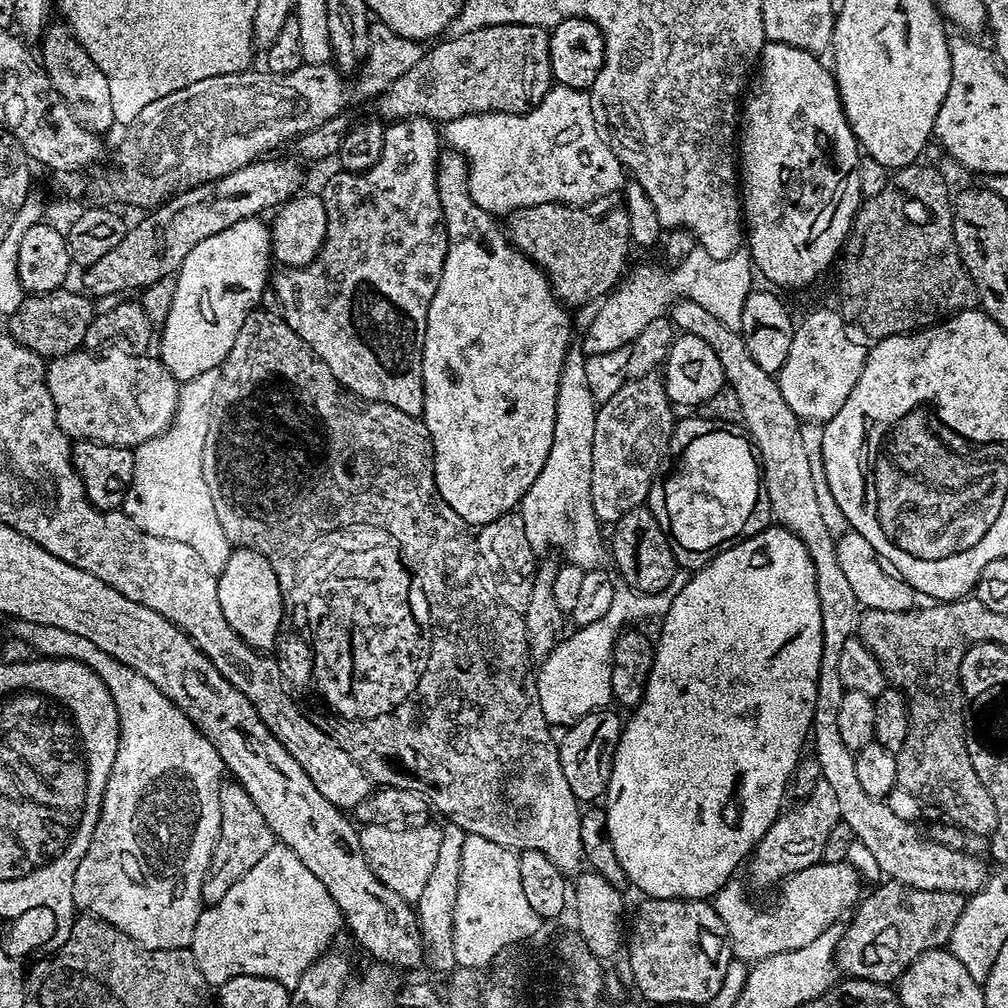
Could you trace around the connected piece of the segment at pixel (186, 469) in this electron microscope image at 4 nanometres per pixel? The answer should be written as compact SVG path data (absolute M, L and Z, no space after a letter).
M212 367L193 380L185 381L180 387L175 418L168 430L133 449L134 478L122 505L124 514L131 518L136 528L155 537L169 538L170 541L193 547L201 555L206 568L217 576L225 570L232 545L218 521L201 464L211 402L219 375L219 367Z

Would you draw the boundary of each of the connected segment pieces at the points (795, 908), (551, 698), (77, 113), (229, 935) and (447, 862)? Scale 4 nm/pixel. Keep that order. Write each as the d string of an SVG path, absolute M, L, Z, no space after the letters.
M851 863L837 864L831 869L832 881L829 884L812 884L812 868L795 872L779 885L780 897L773 908L760 908L754 901L748 900L748 892L744 889L745 881L733 878L716 893L714 907L716 913L728 931L728 939L733 957L745 962L764 960L767 956L782 954L790 950L798 950L802 946L810 946L818 934L826 927L824 916L832 922L835 916L851 913L861 899L861 877Z
M603 623L585 624L575 629L572 637L561 639L551 653L543 657L540 672L535 677L542 714L548 724L573 725L586 714L607 709L613 703L612 695L612 646L611 639L604 640Z
M49 23L42 37L44 73L50 78L54 90L58 90L58 94L62 94L66 106L70 106L74 118L78 118L80 125L97 134L104 134L104 131L118 120L114 114L106 74L102 74L102 70L98 70L94 58L90 58L90 54L86 54L86 50L77 42L76 36L67 23L59 23Z
M274 846L217 904L201 911L191 949L210 986L224 984L237 974L265 976L293 986L329 947L328 939L339 928L340 907L330 898L330 890L302 866L298 854Z
M445 823L441 829L441 849L438 850L438 862L430 874L426 887L422 890L422 898L416 901L417 920L420 923L421 939L426 945L428 960L444 974L451 973L456 967L453 946L453 912L457 904L457 884L460 877L462 848L465 846L467 833L457 824Z

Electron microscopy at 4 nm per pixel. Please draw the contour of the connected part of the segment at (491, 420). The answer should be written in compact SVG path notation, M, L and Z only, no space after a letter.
M444 150L440 154L438 174L438 196L444 211L444 229L448 232L448 253L444 259L444 269L438 282L438 290L430 302L430 310L426 318L426 334L424 335L424 357L422 358L422 374L424 375L424 414L423 421L432 438L432 454L436 462L436 485L440 497L470 526L492 524L499 516L509 515L523 501L530 490L534 478L542 470L546 458L550 454L550 446L554 438L554 422L556 421L556 399L560 389L560 375L564 369L564 360L572 341L574 320L569 309L560 303L548 274L529 256L524 256L516 249L506 235L505 229L496 225L497 217L491 212L482 210L470 198L468 193L468 162L455 150Z

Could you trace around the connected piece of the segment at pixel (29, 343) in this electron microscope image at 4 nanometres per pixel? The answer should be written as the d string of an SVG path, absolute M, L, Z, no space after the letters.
M63 287L54 292L25 295L17 312L7 317L7 335L41 358L55 358L77 351L83 345L87 327L92 322L93 301L83 291L68 291Z

